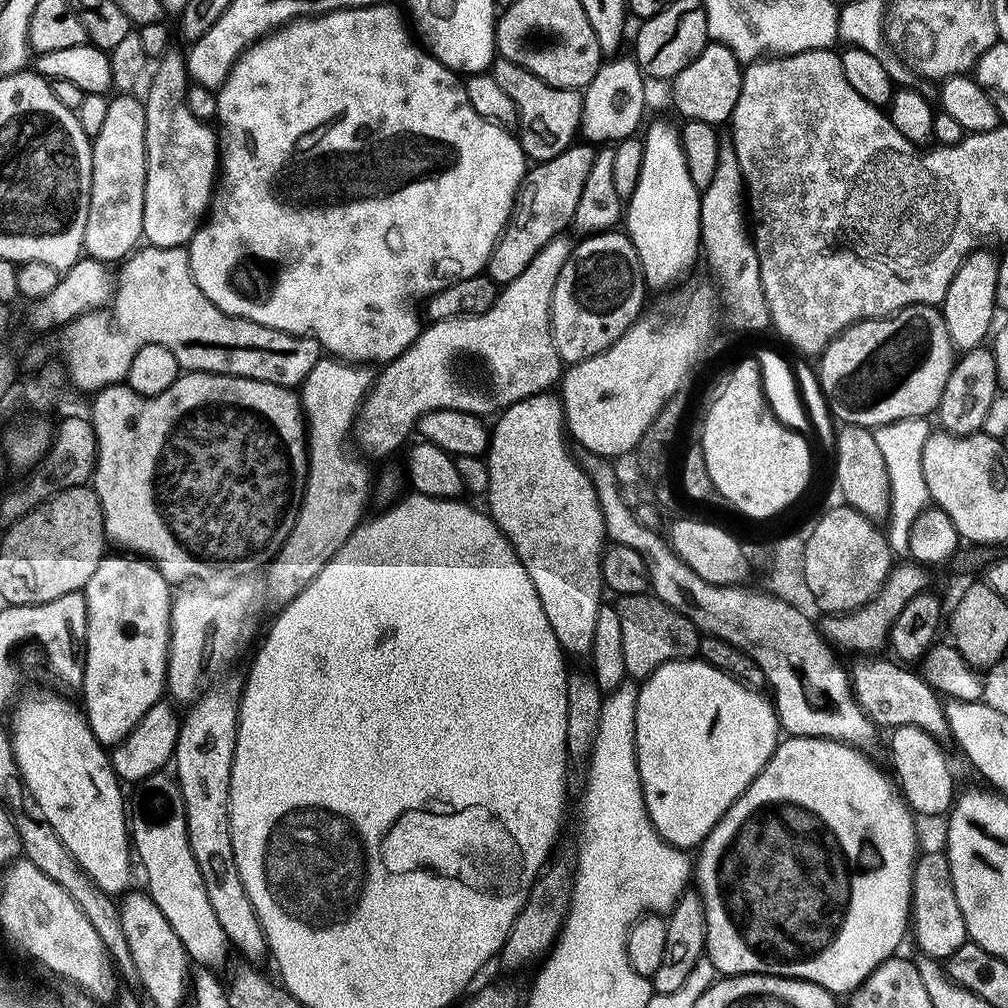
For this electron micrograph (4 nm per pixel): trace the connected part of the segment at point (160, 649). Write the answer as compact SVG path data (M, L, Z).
M116 554L120 556L105 555L103 560L98 562L98 570L94 570L94 575L90 582L82 589L86 598L86 608L88 610L88 649L84 655L84 704L82 711L88 720L88 729L94 734L94 738L105 746L115 746L121 744L128 737L130 730L142 722L142 716L150 706L154 706L159 700L165 699L166 689L168 687L168 651L170 650L170 634L172 633L172 598L173 589L155 564L148 558L141 558L136 554Z

